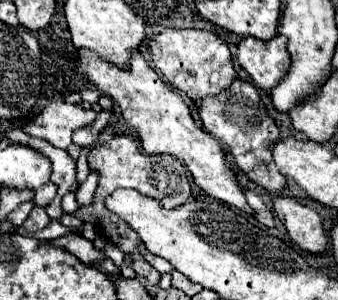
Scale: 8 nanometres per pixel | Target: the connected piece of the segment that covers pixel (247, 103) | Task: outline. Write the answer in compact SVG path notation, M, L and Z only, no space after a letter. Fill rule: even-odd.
M234 78L234 82L216 96L206 96L198 104L200 120L208 134L212 134L218 142L222 142L228 152L234 156L236 166L258 186L266 188L268 192L280 192L286 186L286 178L276 170L272 160L272 144L280 138L276 122L270 118L260 92L254 84L242 78Z

